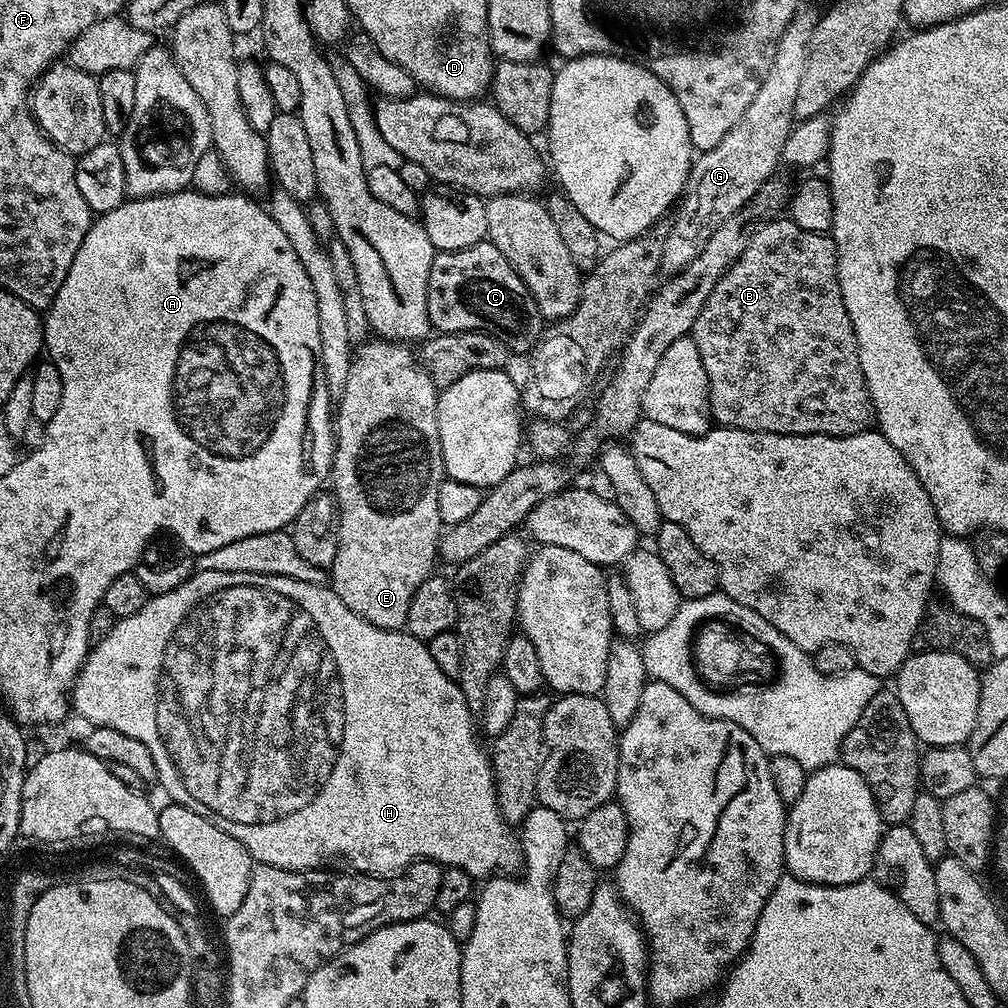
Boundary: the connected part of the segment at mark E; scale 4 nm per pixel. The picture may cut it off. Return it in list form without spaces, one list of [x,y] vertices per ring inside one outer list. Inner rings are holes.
[[[372,338],[359,345],[359,347],[355,349],[352,357],[352,365],[350,366],[350,374],[346,378],[346,386],[342,390],[340,397],[338,397],[338,403],[334,408],[334,451],[332,453],[332,471],[330,473],[330,484],[333,484],[331,487],[334,489],[334,495],[336,497],[336,507],[340,509],[340,525],[338,526],[338,554],[334,554],[334,562],[332,563],[332,567],[330,569],[330,587],[332,591],[338,594],[338,598],[342,598],[342,602],[348,609],[350,609],[350,611],[361,616],[366,622],[370,622],[379,628],[395,628],[397,630],[403,629],[408,623],[410,602],[414,598],[414,590],[418,590],[418,586],[422,586],[422,582],[426,582],[426,578],[433,575],[435,568],[432,567],[434,567],[435,564],[438,564],[440,537],[442,535],[442,525],[440,522],[440,515],[438,514],[438,486],[442,486],[442,482],[446,478],[446,473],[444,471],[444,459],[442,458],[442,446],[440,445],[440,439],[438,438],[438,406],[436,405],[438,389],[436,384],[430,378],[430,374],[425,370],[424,365],[420,363],[417,353],[413,351],[413,349],[411,352],[411,350],[408,348],[411,347],[404,342],[393,342],[383,338]]]

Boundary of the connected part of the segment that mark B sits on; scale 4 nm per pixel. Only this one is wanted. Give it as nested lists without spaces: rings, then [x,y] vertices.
[[[777,218],[761,224],[750,238],[750,246],[742,250],[738,262],[734,262],[734,266],[730,266],[730,270],[722,274],[714,290],[710,290],[710,298],[706,298],[706,306],[702,306],[690,335],[694,346],[698,346],[698,354],[702,354],[702,366],[706,366],[710,410],[713,421],[719,427],[751,432],[773,432],[783,436],[853,436],[859,432],[869,431],[874,420],[872,402],[868,398],[868,387],[858,358],[858,342],[838,282],[836,244],[831,235],[802,230],[802,226],[798,226],[790,218]]]

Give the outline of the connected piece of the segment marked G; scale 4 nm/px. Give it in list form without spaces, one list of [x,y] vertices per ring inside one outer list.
[[[808,6],[801,7],[799,12],[782,30],[782,38],[778,38],[778,46],[774,50],[774,62],[770,62],[770,70],[766,70],[766,78],[762,78],[762,86],[758,86],[758,94],[754,94],[754,102],[746,106],[746,114],[714,146],[709,152],[699,153],[692,161],[692,170],[688,174],[688,183],[682,193],[682,199],[675,209],[676,217],[672,220],[672,229],[663,237],[662,258],[660,267],[665,273],[680,272],[698,254],[702,254],[702,246],[710,242],[710,234],[730,218],[762,185],[777,175],[783,158],[783,147],[787,136],[794,127],[794,98],[798,95],[798,81],[806,70],[806,54],[810,46],[810,38],[814,34],[814,26],[820,21],[821,13]]]

